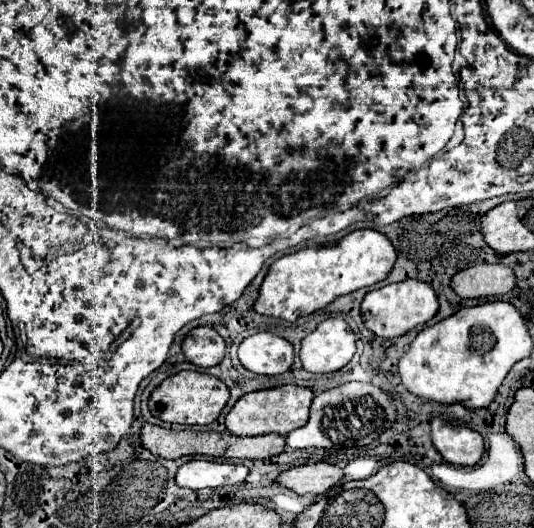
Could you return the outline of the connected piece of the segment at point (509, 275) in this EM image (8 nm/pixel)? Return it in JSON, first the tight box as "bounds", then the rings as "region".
{"bounds":[451,264,517,298],"region":[[[479,264],[455,274],[451,286],[461,298],[485,298],[507,294],[517,282],[515,272],[505,264]]]}

